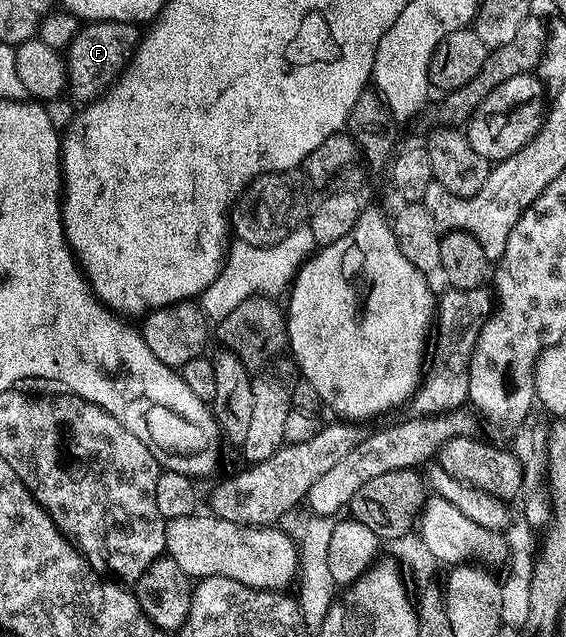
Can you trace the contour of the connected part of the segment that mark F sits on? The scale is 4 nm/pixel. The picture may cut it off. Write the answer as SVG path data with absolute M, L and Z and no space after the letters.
M101 20L80 27L78 35L75 36L70 47L65 50L70 95L76 101L98 100L123 75L124 69L135 57L140 41L141 28L137 24Z

